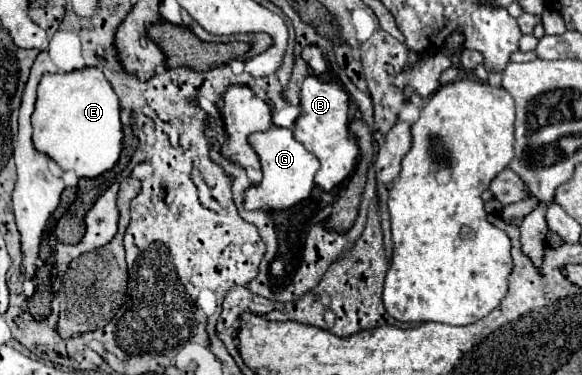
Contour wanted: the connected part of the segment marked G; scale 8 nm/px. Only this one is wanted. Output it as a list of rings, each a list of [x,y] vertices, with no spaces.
[[[270,127],[268,131],[262,133],[252,133],[248,137],[250,147],[260,159],[262,165],[262,181],[258,185],[248,187],[244,193],[244,207],[248,211],[272,211],[272,209],[288,209],[296,205],[298,201],[306,199],[314,187],[314,175],[320,167],[318,159],[294,139],[290,129],[280,129],[280,127]]]

